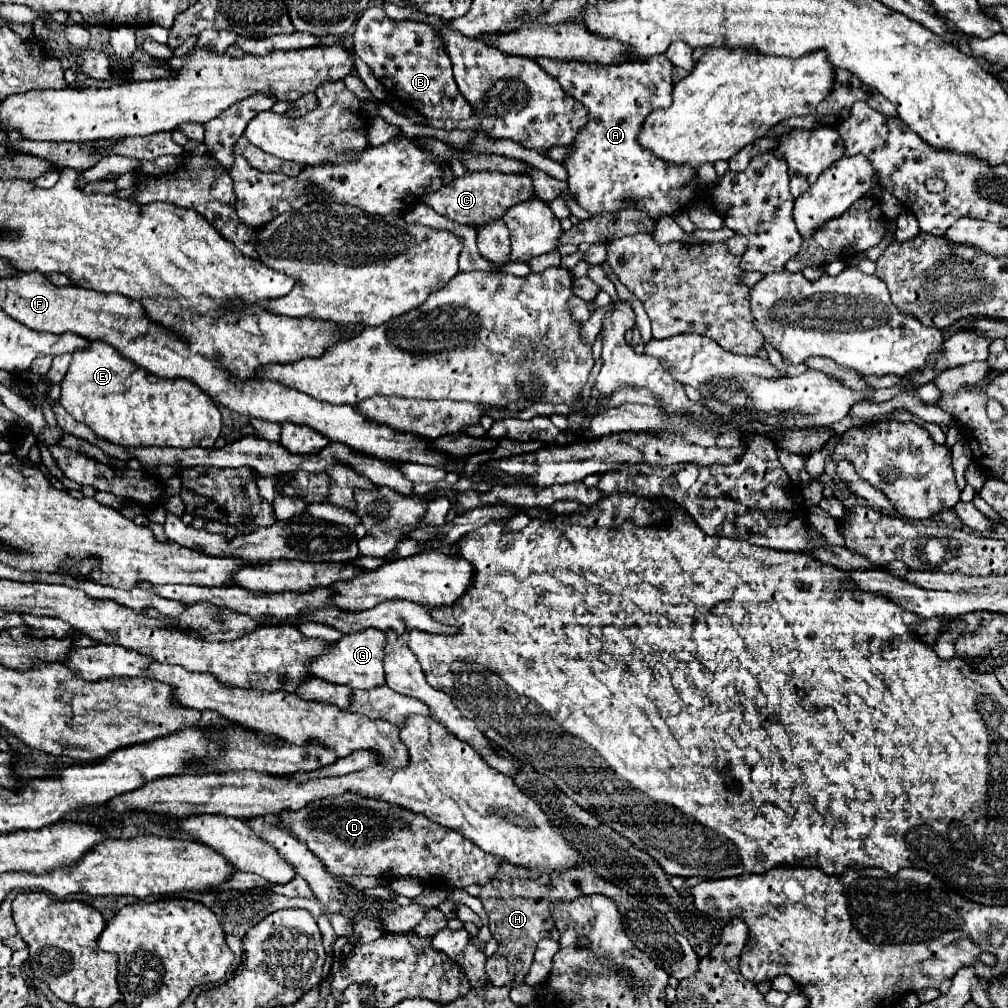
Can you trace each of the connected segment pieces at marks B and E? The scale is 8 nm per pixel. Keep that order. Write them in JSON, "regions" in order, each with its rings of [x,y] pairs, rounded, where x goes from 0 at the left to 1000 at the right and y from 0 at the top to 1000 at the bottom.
{"regions":[[[[378,6],[364,8],[352,26],[350,52],[378,77],[386,93],[426,119],[463,119],[469,109],[455,93],[438,34],[420,22],[388,20]]],[[[90,339],[90,345],[76,347],[70,355],[68,367],[61,379],[61,403],[78,419],[86,421],[96,433],[110,440],[124,444],[140,442],[172,442],[172,444],[209,444],[219,433],[219,409],[201,391],[197,383],[186,377],[166,377],[158,375],[144,365],[128,359],[116,347],[104,339]]]]}

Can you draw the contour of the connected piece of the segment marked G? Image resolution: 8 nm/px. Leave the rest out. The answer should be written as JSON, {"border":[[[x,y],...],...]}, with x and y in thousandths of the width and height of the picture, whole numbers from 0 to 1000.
{"border":[[[366,623],[362,627],[344,629],[338,635],[330,637],[324,649],[318,649],[316,653],[313,653],[313,657],[309,657],[309,669],[313,673],[320,673],[330,679],[342,679],[348,683],[368,685],[372,681],[380,681],[382,679],[382,665],[380,665],[382,639],[384,639],[384,631],[380,629],[380,625]]]}

